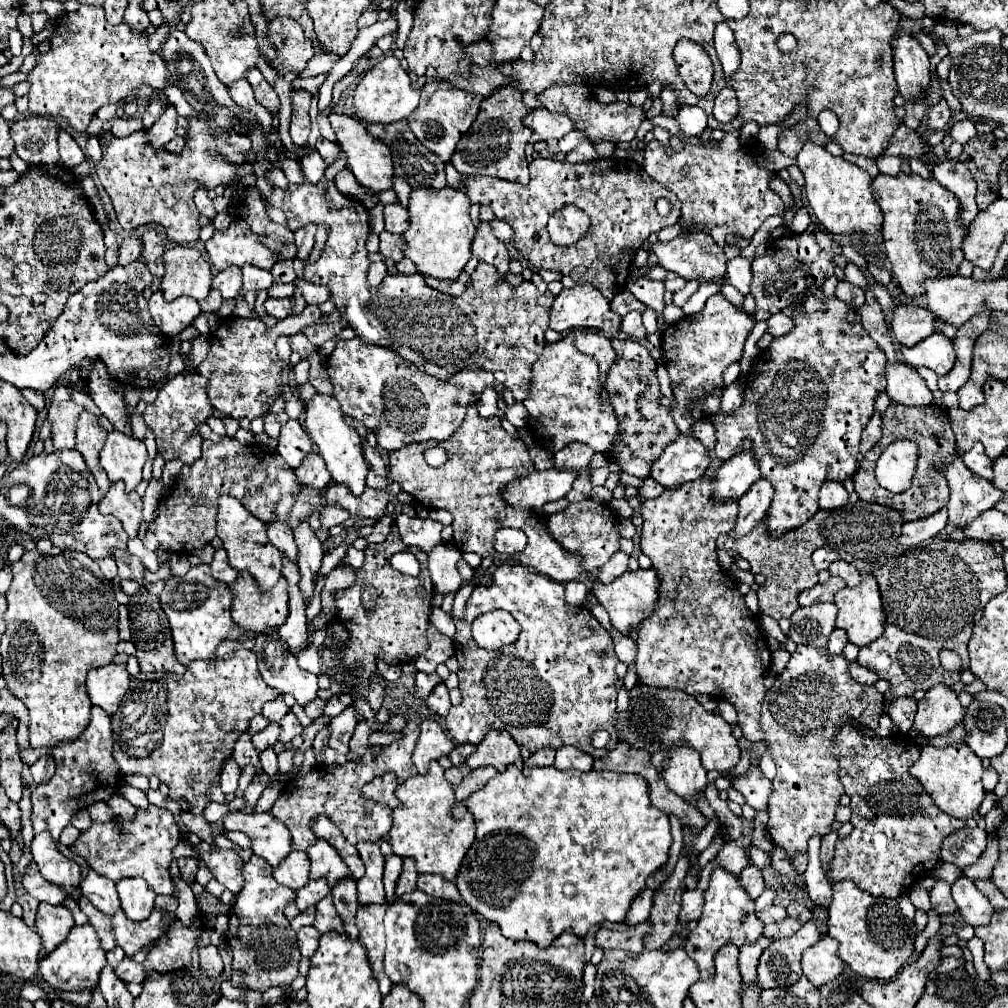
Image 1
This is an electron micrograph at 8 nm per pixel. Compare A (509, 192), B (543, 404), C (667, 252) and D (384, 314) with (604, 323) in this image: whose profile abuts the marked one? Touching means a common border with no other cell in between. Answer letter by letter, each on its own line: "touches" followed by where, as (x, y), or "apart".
A: touches (594, 287)
B: touches (578, 328)
C: apart
D: touches (549, 312)

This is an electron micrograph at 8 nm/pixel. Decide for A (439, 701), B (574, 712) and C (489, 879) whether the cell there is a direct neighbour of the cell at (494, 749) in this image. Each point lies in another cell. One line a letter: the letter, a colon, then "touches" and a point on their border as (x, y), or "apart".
A: apart
B: touches (499, 731)
C: touches (509, 765)

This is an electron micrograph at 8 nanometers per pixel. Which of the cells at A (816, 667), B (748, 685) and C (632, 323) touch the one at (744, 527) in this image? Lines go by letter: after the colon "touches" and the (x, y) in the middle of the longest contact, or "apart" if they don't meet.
A: apart
B: touches (736, 518)
C: apart

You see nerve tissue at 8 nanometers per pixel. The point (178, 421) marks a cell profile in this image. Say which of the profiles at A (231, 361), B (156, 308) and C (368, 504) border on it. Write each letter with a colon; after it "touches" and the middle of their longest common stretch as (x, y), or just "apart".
A: touches (207, 389)
B: apart
C: touches (198, 456)

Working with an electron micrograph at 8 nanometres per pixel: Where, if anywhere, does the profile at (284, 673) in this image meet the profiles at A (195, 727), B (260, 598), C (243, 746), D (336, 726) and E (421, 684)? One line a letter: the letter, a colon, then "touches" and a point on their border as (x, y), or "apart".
A: touches (261, 673)
B: touches (265, 631)
C: apart
D: apart
E: apart

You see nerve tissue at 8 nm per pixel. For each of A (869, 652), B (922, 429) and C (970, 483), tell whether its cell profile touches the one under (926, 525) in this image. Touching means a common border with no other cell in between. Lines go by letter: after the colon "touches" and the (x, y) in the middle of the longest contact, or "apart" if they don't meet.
A: touches (922, 544)
B: touches (925, 516)
C: touches (947, 517)

